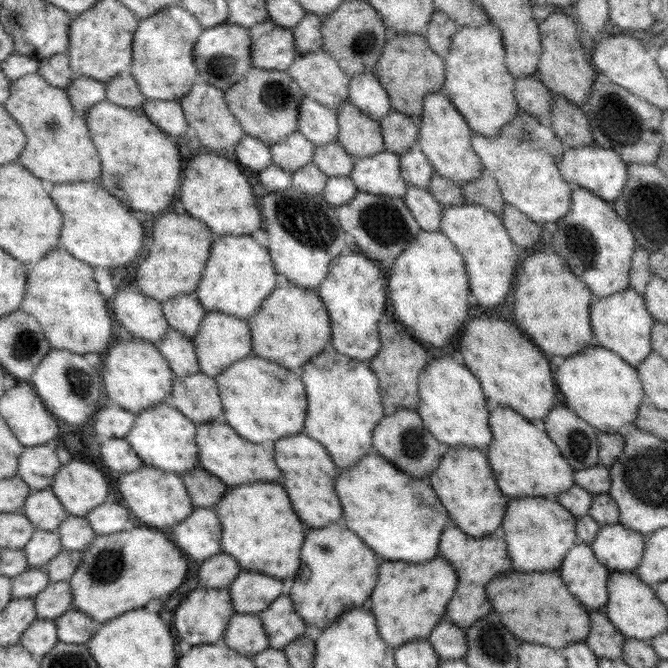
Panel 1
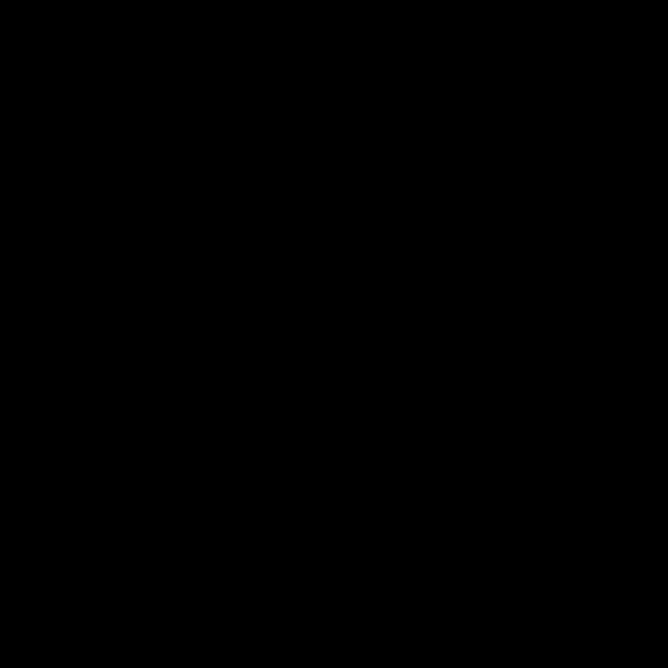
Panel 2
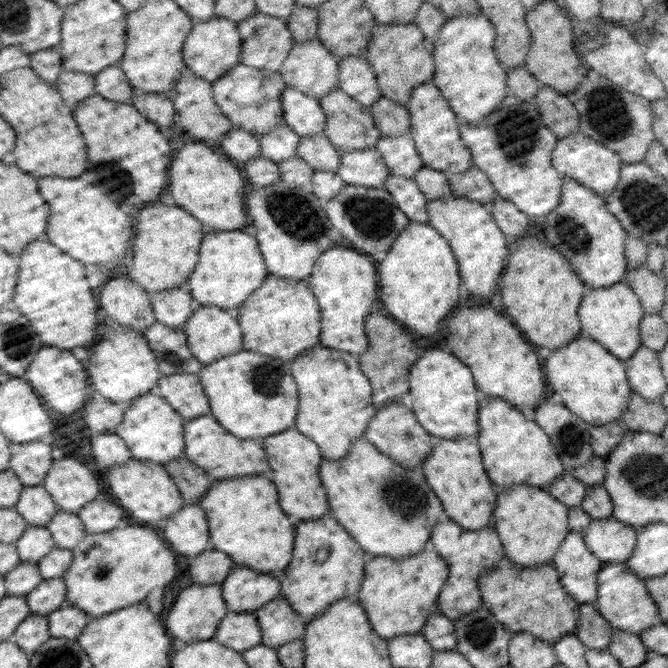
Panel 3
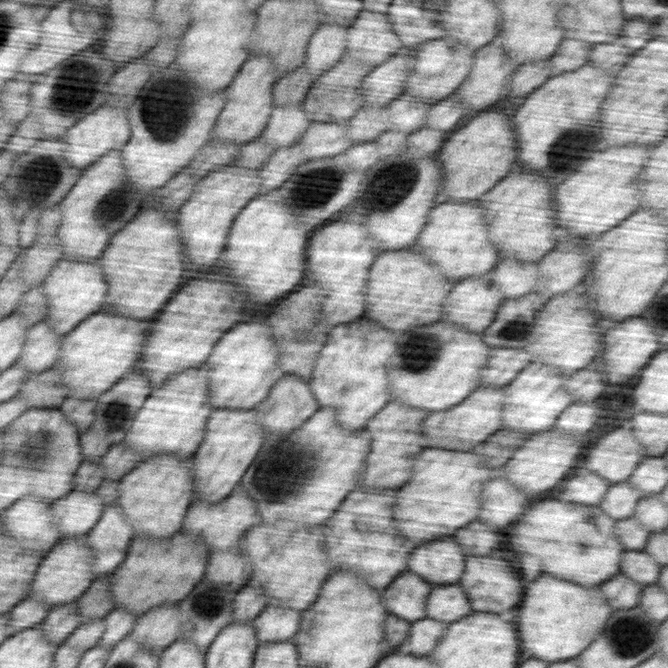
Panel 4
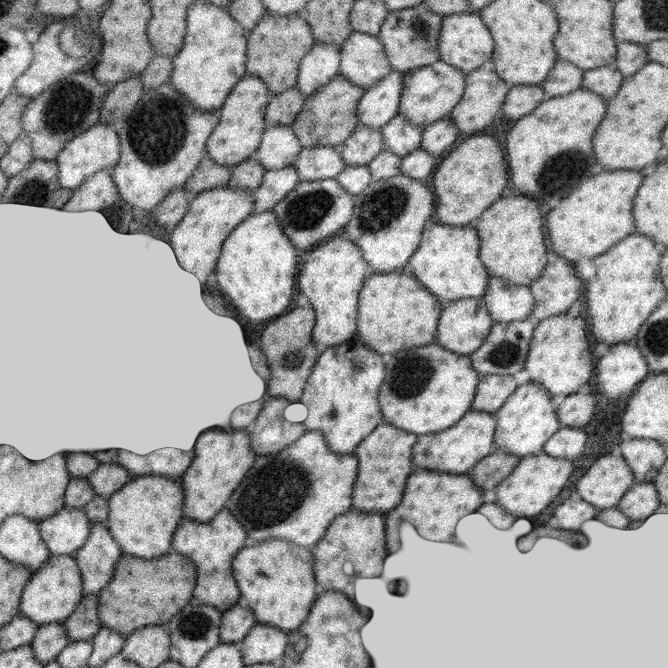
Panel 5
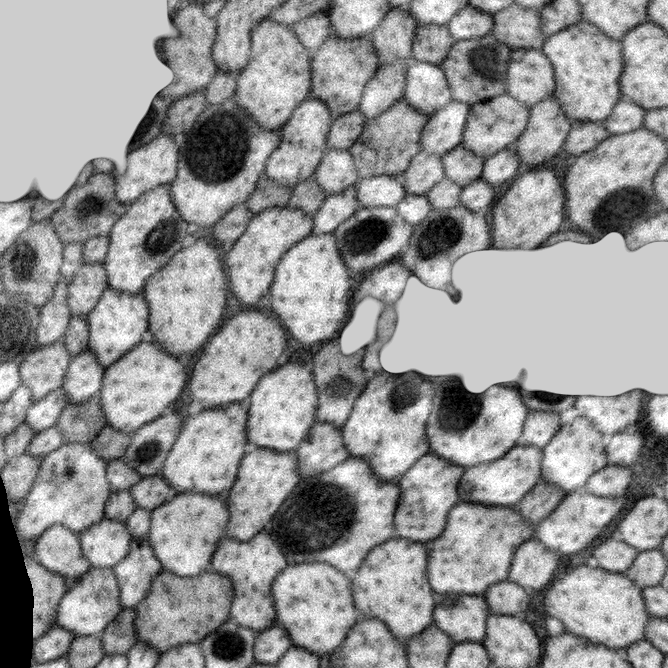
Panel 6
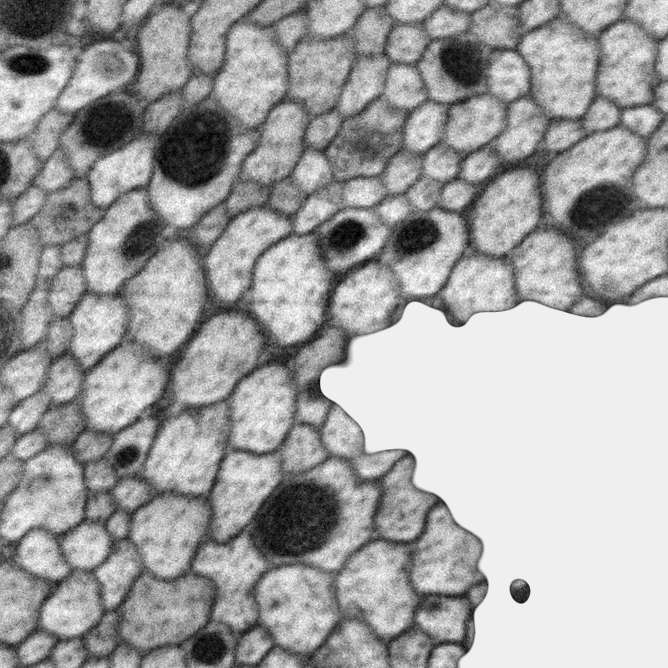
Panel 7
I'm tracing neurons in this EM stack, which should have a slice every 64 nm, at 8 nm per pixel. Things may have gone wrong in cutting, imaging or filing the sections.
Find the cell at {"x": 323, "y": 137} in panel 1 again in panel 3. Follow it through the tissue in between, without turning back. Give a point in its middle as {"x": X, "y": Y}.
{"x": 304, "y": 114}

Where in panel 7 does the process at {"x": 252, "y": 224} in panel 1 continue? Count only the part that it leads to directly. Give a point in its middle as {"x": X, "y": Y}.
{"x": 507, "y": 209}

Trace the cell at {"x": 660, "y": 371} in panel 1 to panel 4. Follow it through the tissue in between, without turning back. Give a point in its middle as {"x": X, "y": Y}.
{"x": 41, "y": 351}

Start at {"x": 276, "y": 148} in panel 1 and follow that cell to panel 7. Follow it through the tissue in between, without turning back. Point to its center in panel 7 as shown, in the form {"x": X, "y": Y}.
{"x": 440, "y": 164}

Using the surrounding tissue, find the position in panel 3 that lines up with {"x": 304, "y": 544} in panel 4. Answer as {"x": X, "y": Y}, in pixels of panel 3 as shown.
{"x": 379, "y": 569}

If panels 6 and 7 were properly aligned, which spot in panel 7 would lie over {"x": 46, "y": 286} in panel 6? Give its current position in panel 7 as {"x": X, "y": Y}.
{"x": 21, "y": 293}

